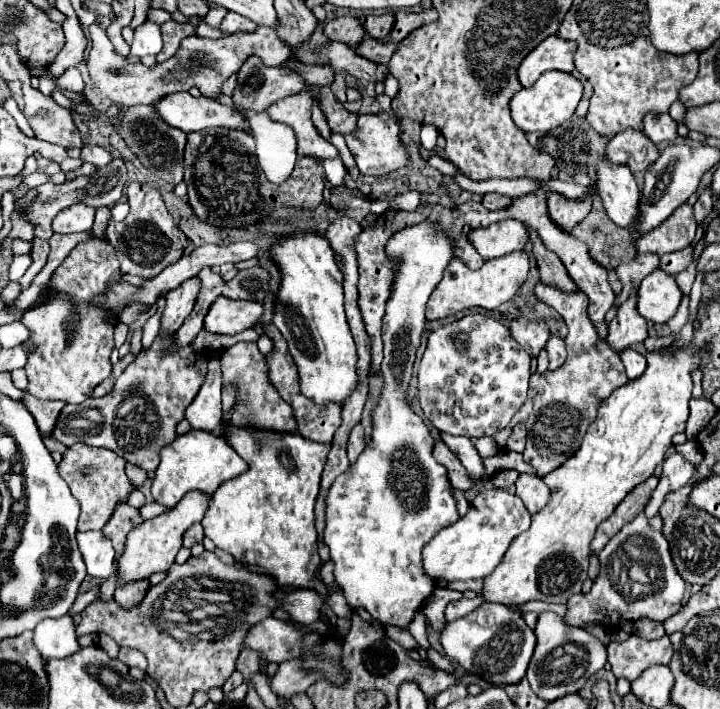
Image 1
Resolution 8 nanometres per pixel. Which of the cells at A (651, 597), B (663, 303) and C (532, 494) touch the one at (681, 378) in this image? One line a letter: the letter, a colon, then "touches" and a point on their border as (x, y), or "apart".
A: touches (572, 595)
B: apart
C: touches (550, 495)

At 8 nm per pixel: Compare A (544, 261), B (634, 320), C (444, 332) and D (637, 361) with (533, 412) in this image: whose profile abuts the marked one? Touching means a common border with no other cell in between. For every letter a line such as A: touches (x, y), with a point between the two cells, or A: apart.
A: touches (557, 287)
B: touches (611, 347)
C: touches (526, 394)
D: touches (623, 367)

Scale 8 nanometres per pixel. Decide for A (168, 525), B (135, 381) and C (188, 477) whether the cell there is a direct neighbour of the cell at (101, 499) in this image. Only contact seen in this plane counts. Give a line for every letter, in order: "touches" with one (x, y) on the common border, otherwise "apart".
A: apart
B: touches (102, 447)
C: apart

